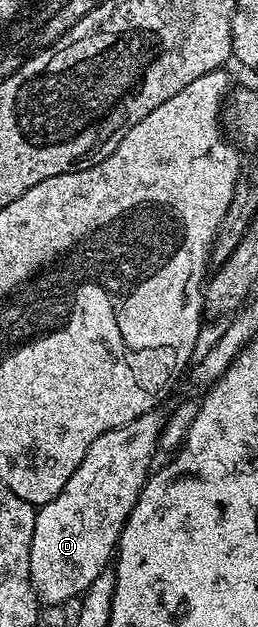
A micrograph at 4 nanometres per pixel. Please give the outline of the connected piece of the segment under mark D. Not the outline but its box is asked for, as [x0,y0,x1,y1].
[30,412,164,606]

